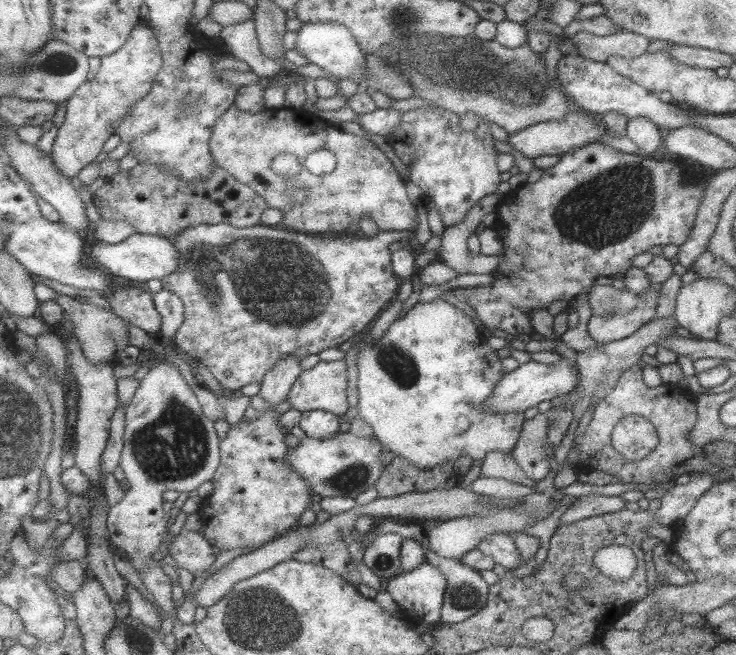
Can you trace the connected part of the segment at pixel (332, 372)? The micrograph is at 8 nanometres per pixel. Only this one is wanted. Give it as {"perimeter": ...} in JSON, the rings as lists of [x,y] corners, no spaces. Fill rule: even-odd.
{"perimeter":[[[346,359],[320,362],[305,371],[289,396],[292,408],[306,411],[330,411],[344,415],[350,410],[350,372]]]}

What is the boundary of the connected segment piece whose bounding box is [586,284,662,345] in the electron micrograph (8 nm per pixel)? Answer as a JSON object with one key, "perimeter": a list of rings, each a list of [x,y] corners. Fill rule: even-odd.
{"perimeter":[[[650,284],[650,289],[642,295],[644,303],[636,307],[632,313],[610,317],[592,316],[586,330],[597,342],[608,344],[622,340],[634,334],[642,325],[652,321],[656,315],[662,285]]]}

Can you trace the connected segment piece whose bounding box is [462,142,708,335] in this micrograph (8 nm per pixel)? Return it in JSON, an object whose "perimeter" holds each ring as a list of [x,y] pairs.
{"perimeter":[[[591,142],[582,148],[577,148],[572,152],[561,155],[560,160],[551,167],[544,169],[543,175],[534,183],[519,186],[503,197],[502,203],[497,208],[496,212],[502,220],[502,227],[508,229],[508,234],[502,239],[504,244],[504,252],[506,263],[498,265],[496,271],[492,273],[493,282],[488,286],[480,286],[477,288],[462,288],[466,302],[472,306],[477,312],[479,320],[482,324],[491,329],[500,329],[508,334],[517,335],[519,332],[534,335],[534,329],[531,324],[531,317],[534,310],[547,310],[550,304],[554,301],[566,301],[567,303],[576,300],[580,294],[588,294],[593,288],[595,281],[600,276],[612,278],[612,275],[618,273],[625,274],[630,268],[633,268],[632,259],[641,253],[647,253],[648,249],[654,246],[676,245],[680,247],[686,243],[697,217],[699,206],[704,198],[708,188],[708,182],[702,184],[686,184],[681,182],[682,173],[680,166],[671,161],[669,157],[659,158],[639,154],[637,151],[625,153],[608,143]]]}

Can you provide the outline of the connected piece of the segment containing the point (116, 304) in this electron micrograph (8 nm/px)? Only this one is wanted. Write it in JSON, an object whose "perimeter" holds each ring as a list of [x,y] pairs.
{"perimeter":[[[118,288],[106,295],[113,311],[122,316],[130,324],[144,331],[158,332],[163,330],[164,317],[156,307],[155,294],[142,288]]]}

